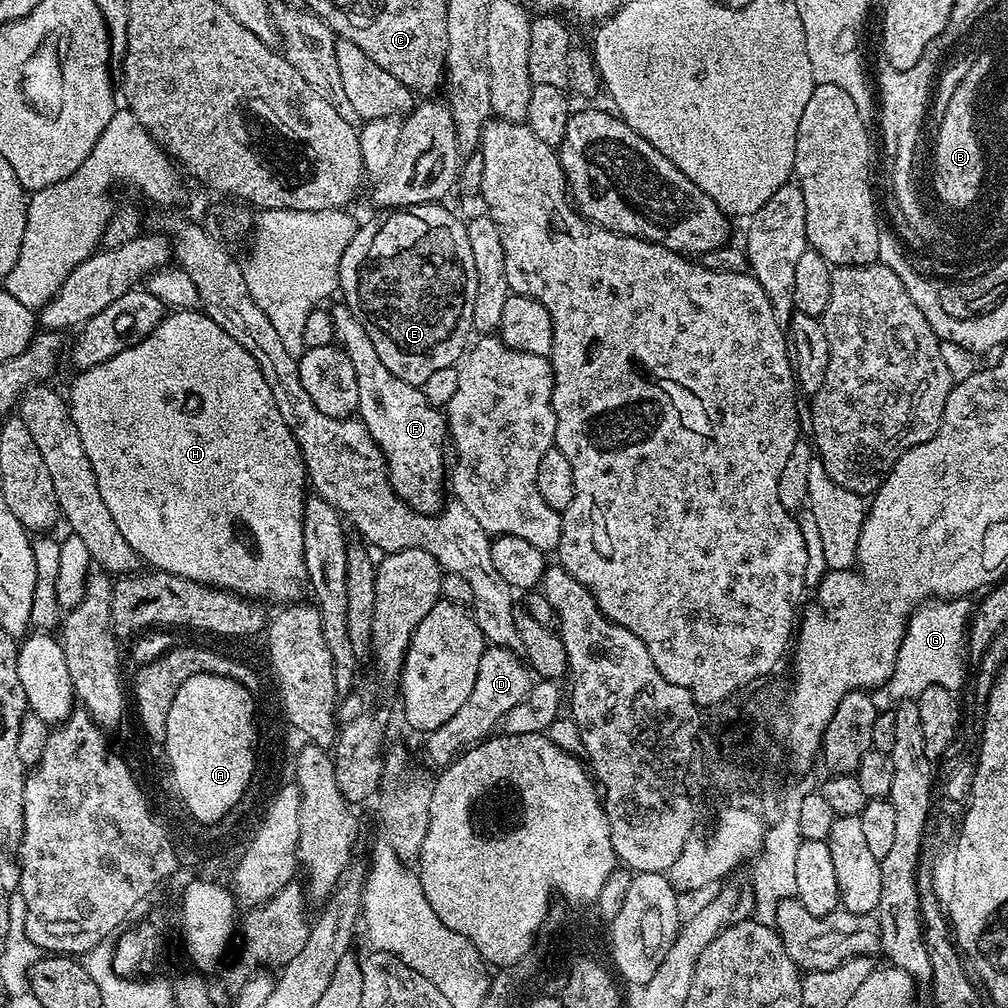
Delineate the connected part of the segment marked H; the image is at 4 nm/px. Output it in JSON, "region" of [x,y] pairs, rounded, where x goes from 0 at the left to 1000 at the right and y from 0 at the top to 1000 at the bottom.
{"region":[[[175,308],[164,313],[163,318],[144,337],[121,347],[117,351],[113,351],[113,355],[109,355],[104,361],[82,366],[76,373],[79,374],[72,379],[71,393],[69,392],[69,406],[73,422],[76,423],[77,429],[80,431],[81,443],[85,446],[85,451],[89,454],[89,459],[93,464],[98,489],[101,490],[101,495],[105,498],[110,513],[113,514],[114,521],[117,522],[122,534],[132,543],[144,561],[161,567],[168,567],[174,571],[180,571],[186,575],[191,575],[197,579],[204,579],[224,587],[232,587],[239,593],[262,593],[258,591],[267,591],[270,595],[282,595],[278,597],[294,597],[301,592],[298,590],[301,589],[302,583],[304,587],[304,576],[306,575],[305,565],[302,563],[300,542],[301,504],[304,495],[302,455],[298,449],[298,443],[294,441],[292,431],[288,431],[288,423],[284,423],[284,419],[280,419],[280,411],[276,411],[276,403],[272,403],[272,391],[268,391],[268,383],[264,383],[264,375],[260,375],[256,359],[252,359],[248,347],[236,343],[236,339],[232,339],[232,335],[228,335],[228,331],[224,331],[224,327],[220,327],[220,323],[216,323],[216,319],[212,319],[207,313],[202,313],[201,309]]]}

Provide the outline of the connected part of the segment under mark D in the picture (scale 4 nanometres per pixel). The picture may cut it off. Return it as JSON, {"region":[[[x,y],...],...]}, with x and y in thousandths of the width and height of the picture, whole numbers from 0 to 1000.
{"region":[[[481,642],[474,657],[474,669],[470,673],[470,685],[466,685],[466,692],[458,696],[454,708],[450,708],[446,716],[424,727],[421,750],[427,761],[439,764],[465,740],[487,731],[493,725],[499,710],[523,692],[529,683],[530,668],[522,661],[521,656],[512,650],[507,643]]]}

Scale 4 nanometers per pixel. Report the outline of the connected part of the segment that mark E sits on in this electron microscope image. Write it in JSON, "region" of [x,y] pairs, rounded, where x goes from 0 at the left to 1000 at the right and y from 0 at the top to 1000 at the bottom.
{"region":[[[439,201],[412,202],[403,208],[389,208],[376,222],[369,218],[354,225],[350,238],[343,245],[337,260],[336,293],[340,301],[363,323],[375,355],[383,367],[399,379],[419,383],[423,375],[436,374],[451,362],[465,344],[464,332],[469,332],[470,294],[474,274],[470,268],[469,249],[463,235],[464,223],[455,218]]]}

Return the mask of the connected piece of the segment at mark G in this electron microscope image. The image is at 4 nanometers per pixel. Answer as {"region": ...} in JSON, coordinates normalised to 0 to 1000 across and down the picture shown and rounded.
{"region":[[[926,593],[918,595],[901,612],[901,623],[891,645],[885,672],[879,680],[879,686],[886,690],[886,695],[911,692],[915,685],[923,685],[923,681],[952,685],[956,679],[958,628],[962,616],[960,598],[956,593]]]}

